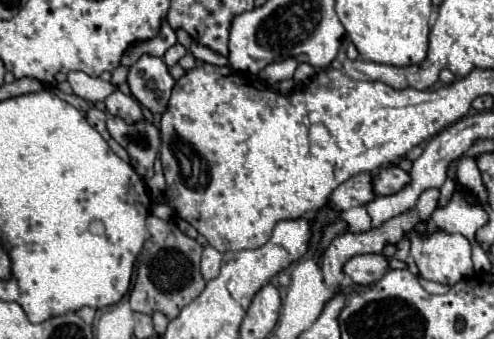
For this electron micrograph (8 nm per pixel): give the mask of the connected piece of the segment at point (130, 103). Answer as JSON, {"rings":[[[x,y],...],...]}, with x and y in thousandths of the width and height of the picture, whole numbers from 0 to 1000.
{"rings":[[[231,263],[231,274],[223,274],[223,286],[215,286],[211,304],[215,304],[215,327],[223,339],[243,345],[255,363],[279,363],[291,351],[283,304],[271,286],[251,280],[243,263]]]}

